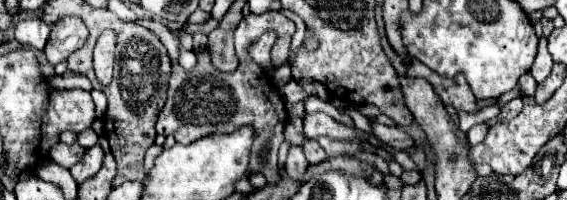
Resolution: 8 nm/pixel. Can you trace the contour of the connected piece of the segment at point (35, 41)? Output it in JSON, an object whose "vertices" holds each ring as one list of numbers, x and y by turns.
{"vertices":[[38,18,22,20,20,24,16,24,16,40,24,48,42,50,48,36,50,36,50,28,46,24,42,24,42,20,38,20]]}

